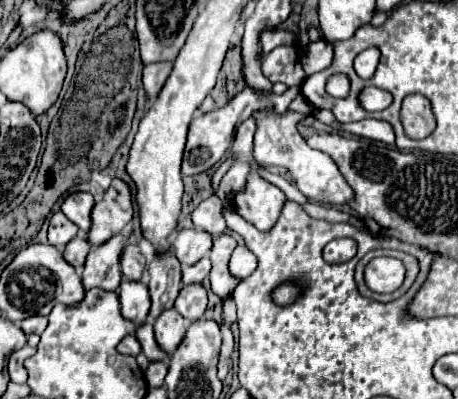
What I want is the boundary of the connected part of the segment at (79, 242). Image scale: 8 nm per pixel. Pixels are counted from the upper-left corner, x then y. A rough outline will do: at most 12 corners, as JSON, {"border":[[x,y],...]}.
{"border":[[76,236],[66,244],[64,260],[80,268],[90,244]]}

